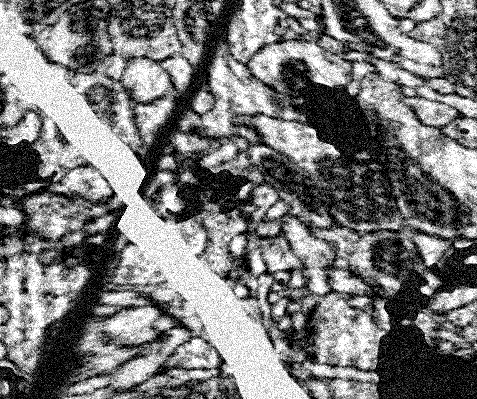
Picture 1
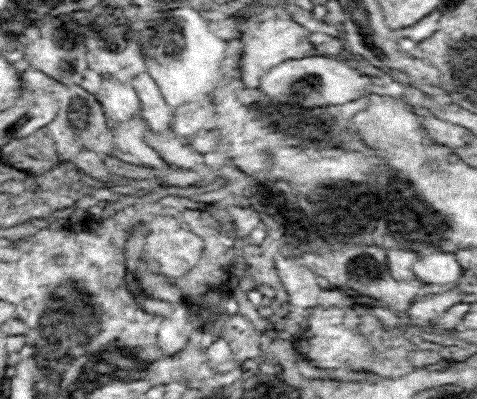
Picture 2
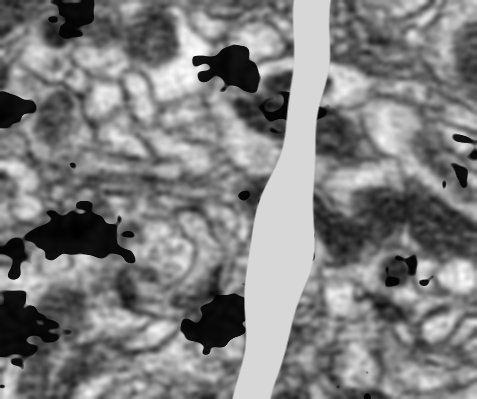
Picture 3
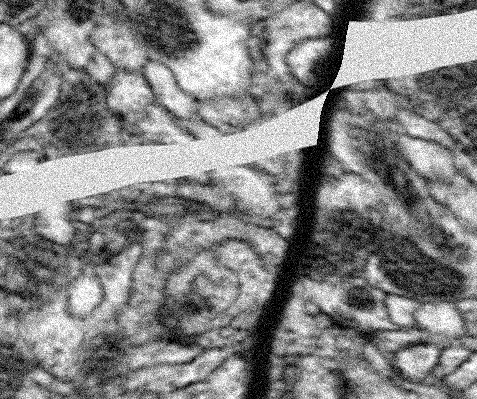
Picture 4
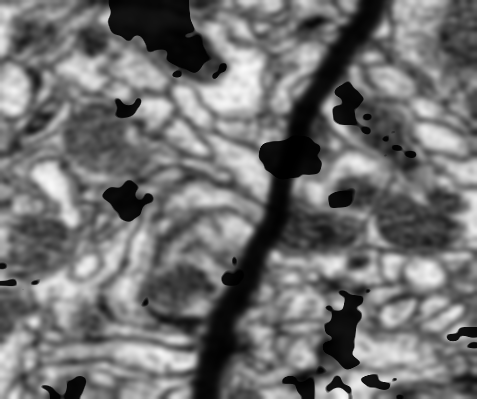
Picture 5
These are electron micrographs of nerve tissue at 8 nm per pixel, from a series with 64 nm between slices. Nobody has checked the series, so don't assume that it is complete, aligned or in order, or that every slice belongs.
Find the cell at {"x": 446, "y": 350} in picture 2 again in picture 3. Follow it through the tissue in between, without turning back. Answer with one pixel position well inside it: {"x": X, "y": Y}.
{"x": 466, "y": 373}

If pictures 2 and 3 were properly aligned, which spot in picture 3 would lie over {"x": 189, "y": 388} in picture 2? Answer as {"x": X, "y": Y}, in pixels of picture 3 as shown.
{"x": 173, "y": 381}

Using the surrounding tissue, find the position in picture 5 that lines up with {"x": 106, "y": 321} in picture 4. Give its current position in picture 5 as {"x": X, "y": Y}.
{"x": 101, "y": 285}

